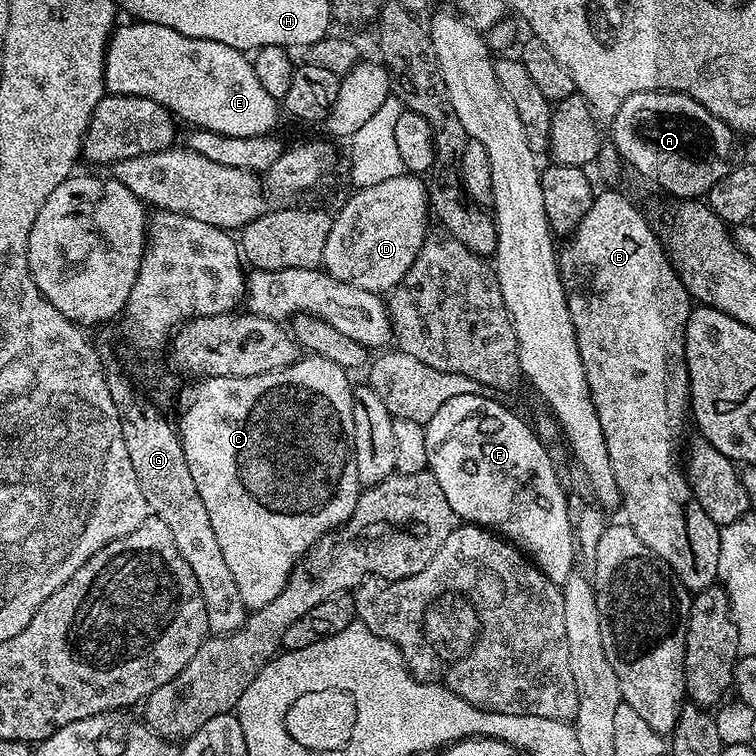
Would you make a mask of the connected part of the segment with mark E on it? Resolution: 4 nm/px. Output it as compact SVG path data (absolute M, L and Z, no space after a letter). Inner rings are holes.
M143 22L128 23L132 24L121 23L108 37L104 87L111 95L150 98L167 108L173 117L181 121L184 119L193 129L246 139L251 136L267 136L273 131L276 119L282 116L281 109L278 107L278 101L270 98L266 90L262 90L258 78L254 75L252 61L245 53L222 42L178 34L178 30L170 30L170 26Z

